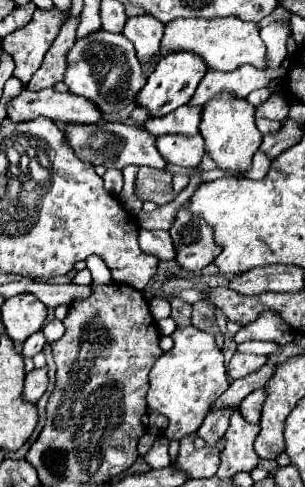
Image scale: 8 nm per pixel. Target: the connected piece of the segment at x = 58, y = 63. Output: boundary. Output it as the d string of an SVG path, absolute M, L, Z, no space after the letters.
M69 17L57 35L57 41L53 41L51 49L47 51L41 67L34 73L31 81L27 83L26 88L31 91L39 91L45 88L51 88L63 79L65 73L65 55L75 43L75 33L77 33L77 21L81 17Z

